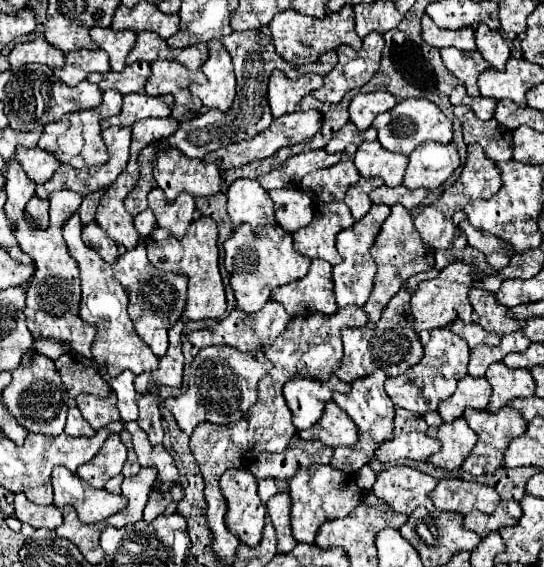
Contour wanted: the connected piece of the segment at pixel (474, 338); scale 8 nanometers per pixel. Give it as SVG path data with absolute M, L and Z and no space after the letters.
M454 321L452 325L450 325L450 329L456 333L456 335L460 335L462 339L466 339L466 343L470 345L470 347L476 347L476 345L500 345L500 337L496 335L496 333L488 333L488 331L484 331L484 335L488 335L488 337L480 337L480 325L478 323L470 323L470 325L466 325L466 323L460 323L460 321Z

